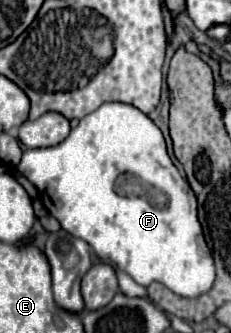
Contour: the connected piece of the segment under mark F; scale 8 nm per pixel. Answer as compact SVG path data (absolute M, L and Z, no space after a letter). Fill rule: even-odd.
M106 102L84 116L70 136L58 146L24 150L18 170L36 186L46 210L66 232L86 240L96 256L128 272L138 284L162 282L184 298L196 298L214 282L214 258L206 246L196 212L196 196L172 164L160 128L138 108Z

